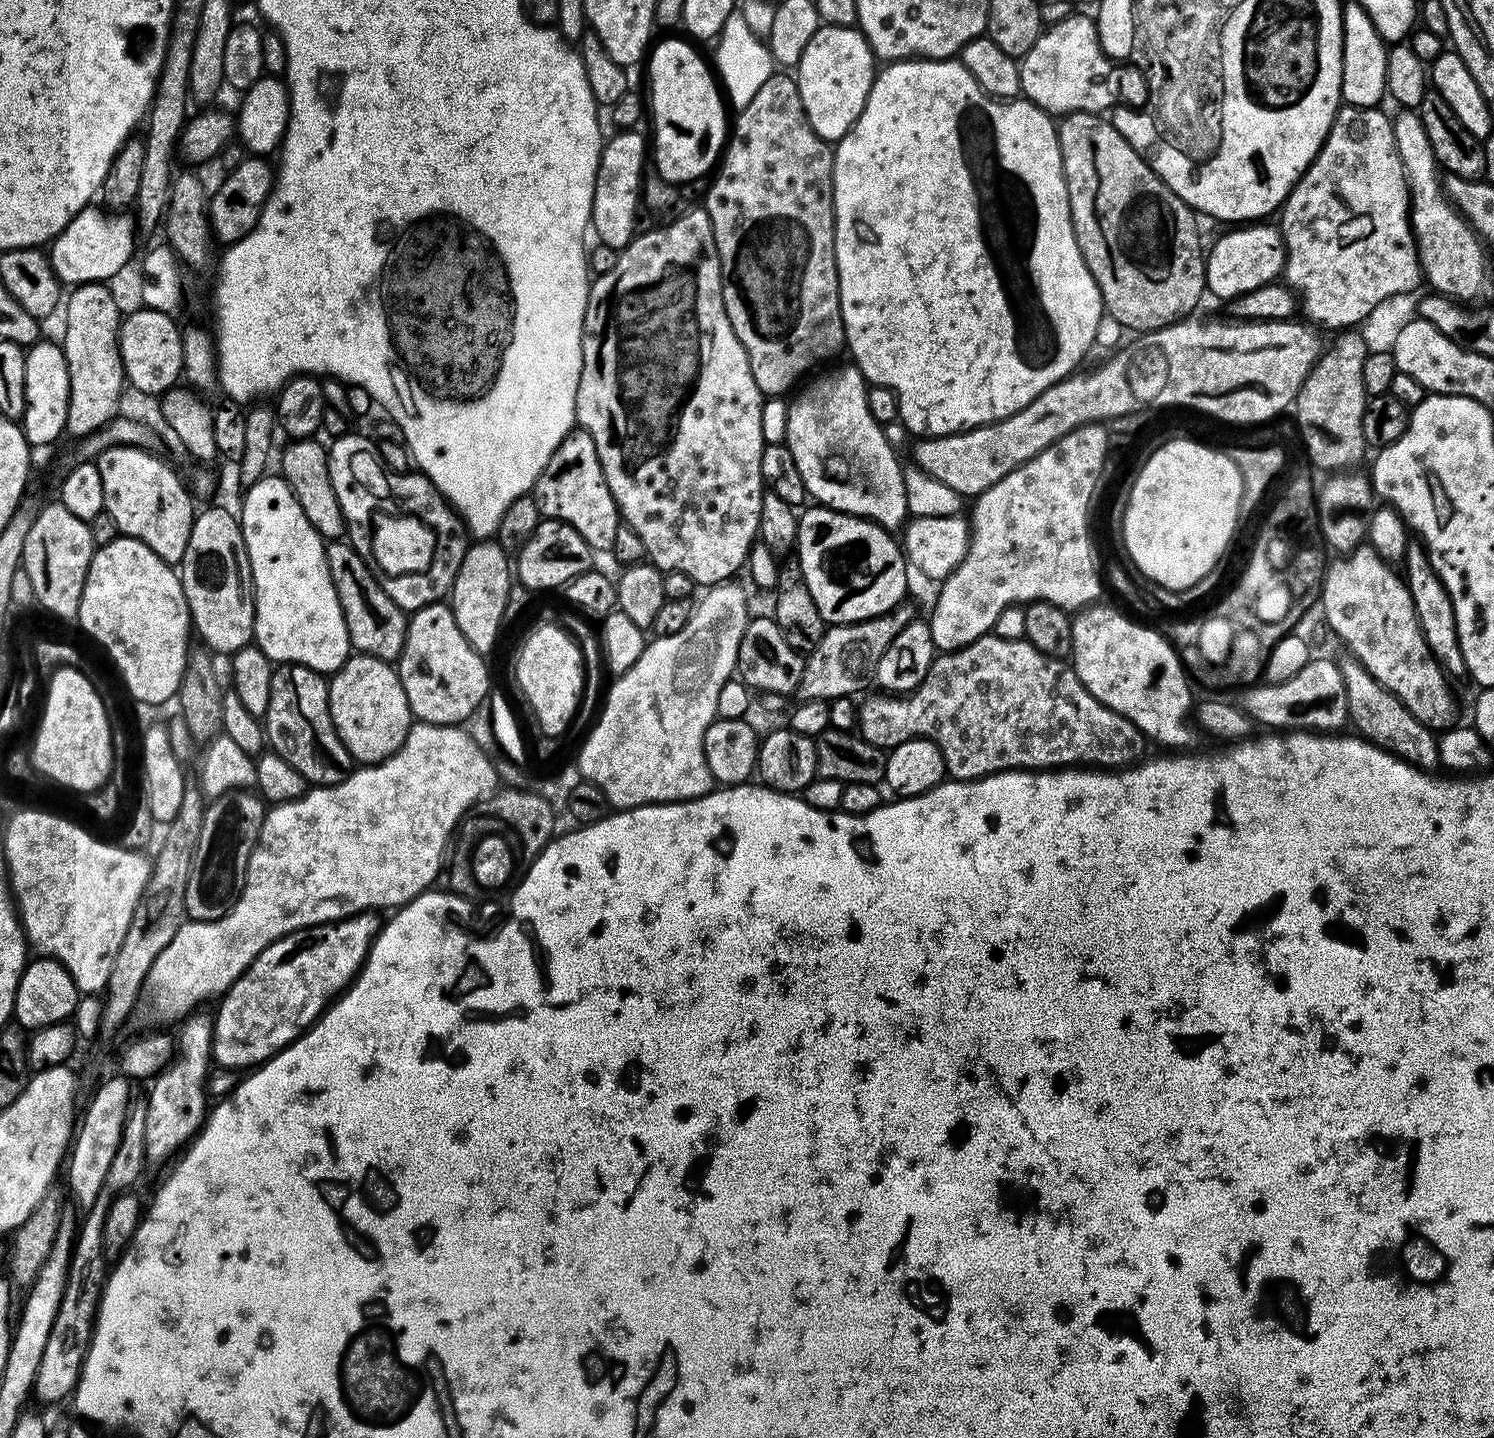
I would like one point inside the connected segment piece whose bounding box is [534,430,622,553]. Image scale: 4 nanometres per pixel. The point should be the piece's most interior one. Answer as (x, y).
(572, 488)

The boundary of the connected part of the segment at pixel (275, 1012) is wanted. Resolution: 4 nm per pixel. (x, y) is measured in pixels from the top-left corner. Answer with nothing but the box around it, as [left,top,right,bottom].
[212,910,382,1070]

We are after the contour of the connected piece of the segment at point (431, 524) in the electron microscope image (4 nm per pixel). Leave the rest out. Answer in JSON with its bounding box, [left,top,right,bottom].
[364,467,465,558]

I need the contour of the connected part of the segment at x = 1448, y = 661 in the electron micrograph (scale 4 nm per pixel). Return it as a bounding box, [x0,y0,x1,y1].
[1403,538,1464,677]

